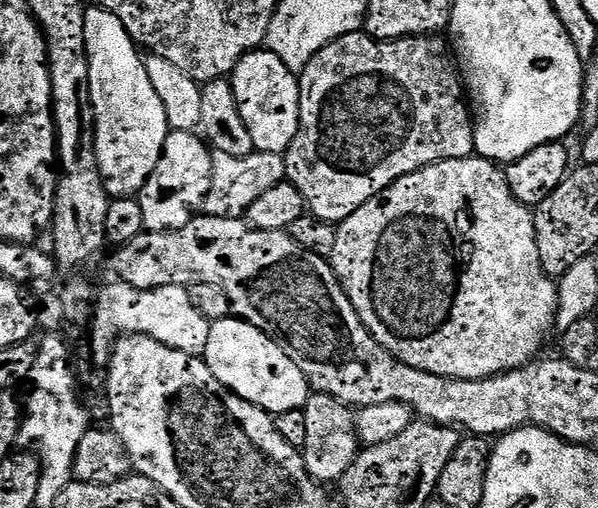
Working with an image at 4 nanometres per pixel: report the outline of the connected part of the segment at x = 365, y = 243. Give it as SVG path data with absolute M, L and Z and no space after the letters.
M472 156L469 158L448 158L446 162L434 162L432 166L407 174L389 188L385 188L373 200L361 204L353 216L338 223L335 231L335 247L329 259L335 265L335 274L351 301L357 317L370 337L382 346L399 362L422 370L424 374L436 374L447 378L461 378L477 381L515 370L536 357L550 330L556 329L557 311L560 308L561 294L554 277L545 269L538 252L537 232L534 231L532 207L515 198L507 179L504 167L490 158Z

